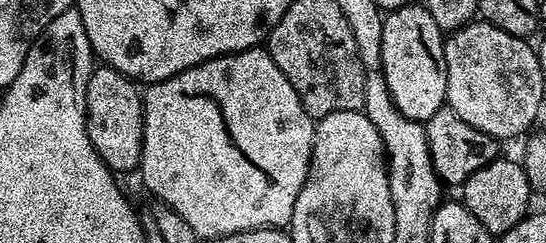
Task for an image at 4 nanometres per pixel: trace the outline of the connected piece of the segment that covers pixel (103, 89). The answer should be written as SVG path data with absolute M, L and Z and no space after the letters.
M107 66L93 67L92 77L86 86L84 121L86 130L90 134L90 142L94 146L94 150L98 150L106 167L112 169L116 174L121 174L120 172L135 173L139 169L142 158L142 138L144 137L144 102L137 81Z

